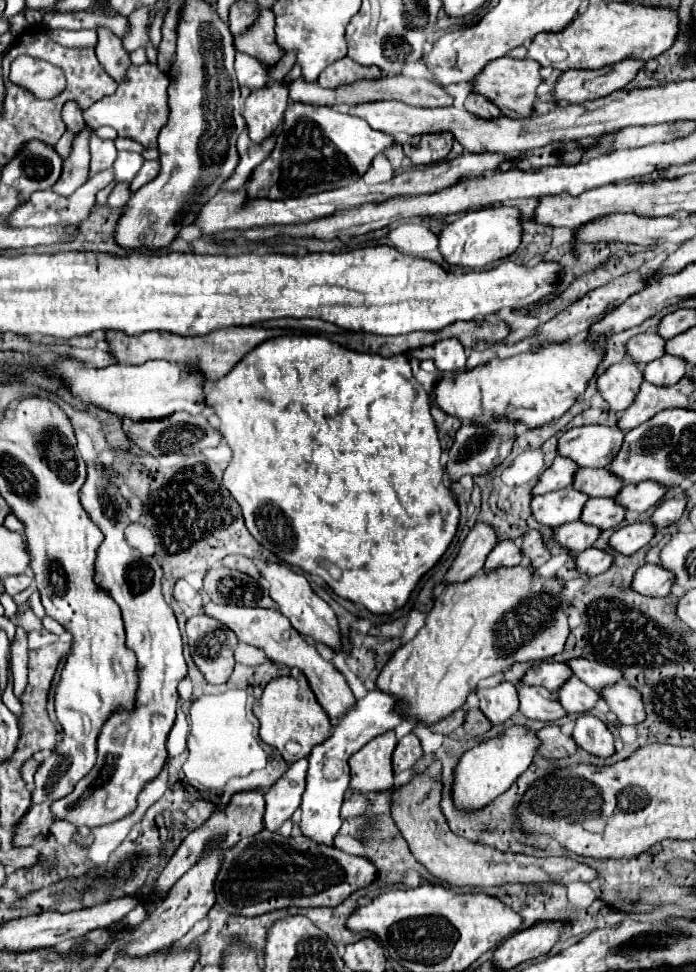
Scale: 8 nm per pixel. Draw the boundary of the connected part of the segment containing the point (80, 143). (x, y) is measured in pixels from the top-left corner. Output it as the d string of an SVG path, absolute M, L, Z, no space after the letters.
M83 128L73 144L71 156L63 162L63 172L57 184L51 188L51 192L59 192L59 196L69 196L79 186L83 186L89 180L89 132L91 128Z

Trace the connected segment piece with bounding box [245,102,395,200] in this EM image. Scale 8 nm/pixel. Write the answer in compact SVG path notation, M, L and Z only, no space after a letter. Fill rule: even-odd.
M297 102L285 112L285 124L277 136L277 146L247 180L247 196L287 200L347 186L359 180L373 158L385 152L391 142L395 142L395 138L375 132L367 122L355 116L339 114L327 106Z

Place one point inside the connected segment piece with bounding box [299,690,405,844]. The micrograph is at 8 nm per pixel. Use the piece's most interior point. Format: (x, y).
(328, 777)

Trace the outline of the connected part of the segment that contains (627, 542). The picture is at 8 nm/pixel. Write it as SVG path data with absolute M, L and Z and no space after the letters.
M651 522L627 524L611 536L609 544L611 544L611 550L615 550L615 552L633 554L633 552L641 550L643 546L647 546L651 542L651 538L655 536L655 532L657 532L657 528Z

